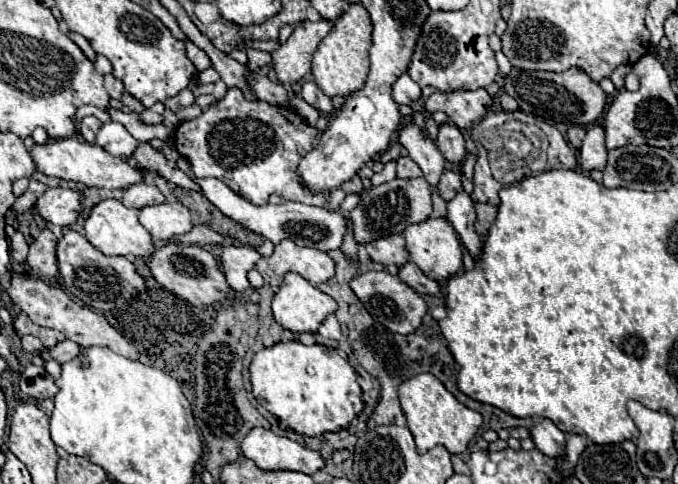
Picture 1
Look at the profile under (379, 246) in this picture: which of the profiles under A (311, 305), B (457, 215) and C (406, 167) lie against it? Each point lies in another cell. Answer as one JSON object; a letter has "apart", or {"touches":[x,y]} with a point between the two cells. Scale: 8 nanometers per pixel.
{"A":"apart","B":"apart","C":"apart"}

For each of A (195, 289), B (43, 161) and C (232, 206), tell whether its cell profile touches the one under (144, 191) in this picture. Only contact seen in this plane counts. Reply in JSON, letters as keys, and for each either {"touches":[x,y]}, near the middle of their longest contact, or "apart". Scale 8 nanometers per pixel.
{"A":"apart","B":{"touches":[135,183]},"C":"apart"}

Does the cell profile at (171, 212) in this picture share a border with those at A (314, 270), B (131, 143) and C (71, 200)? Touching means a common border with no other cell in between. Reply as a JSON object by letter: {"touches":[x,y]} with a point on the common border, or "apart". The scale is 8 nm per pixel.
{"A":"apart","B":"apart","C":"apart"}

